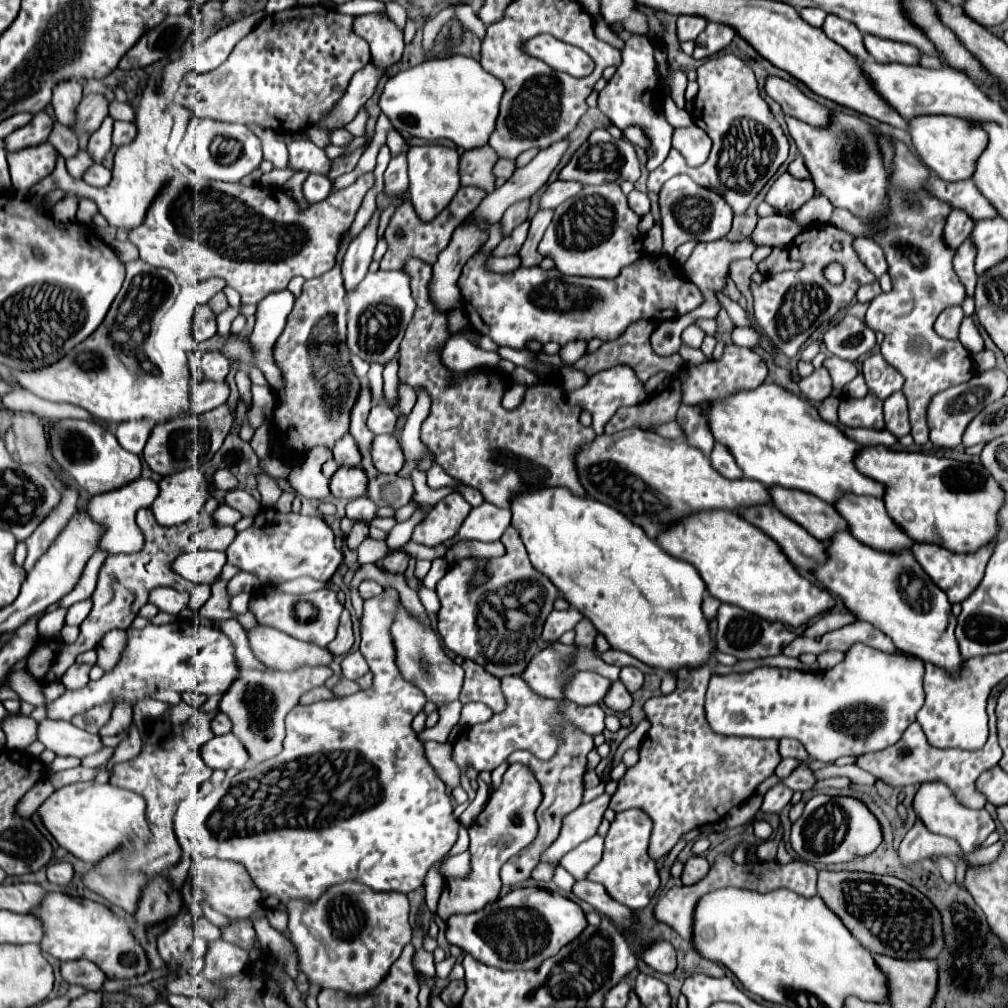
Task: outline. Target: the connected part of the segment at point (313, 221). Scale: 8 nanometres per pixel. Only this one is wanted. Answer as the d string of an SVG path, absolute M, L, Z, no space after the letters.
M184 167L154 199L144 223L132 229L128 239L138 245L140 259L148 265L166 267L176 277L184 279L186 275L192 279L224 277L228 285L242 295L242 303L258 303L268 293L286 289L290 279L296 275L312 279L332 269L334 257L338 253L340 233L354 221L354 213L360 209L360 203L372 183L374 175L364 173L350 187L326 197L320 203L310 205L306 211L298 211L298 205L282 189L262 185L242 187L240 183L210 181L194 175Z

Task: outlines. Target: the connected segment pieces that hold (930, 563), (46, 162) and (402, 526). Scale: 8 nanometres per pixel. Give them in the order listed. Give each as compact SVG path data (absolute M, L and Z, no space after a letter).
M992 541L992 549L980 549L980 553L972 553L972 557L964 557L964 553L948 553L948 549L940 549L940 545L924 545L924 543L914 543L912 551L916 561L932 577L932 581L940 589L944 589L944 593L948 595L948 601L962 603L964 599L968 599L968 595L972 595L976 585L980 585L984 577L984 567L990 555L994 553L994 547L996 547L996 541Z
M50 143L8 153L12 185L16 189L28 189L36 185L40 179L44 179L54 171L56 159L58 159L58 151Z
M422 505L422 509L416 509L416 511L414 511L414 515L412 515L408 521L398 523L398 525L388 533L386 543L388 543L390 551L394 551L394 549L402 547L402 545L410 539L410 535L412 535L412 531L414 531L414 527L416 527L420 521L424 521L426 513L428 513L428 507L426 507L426 505Z

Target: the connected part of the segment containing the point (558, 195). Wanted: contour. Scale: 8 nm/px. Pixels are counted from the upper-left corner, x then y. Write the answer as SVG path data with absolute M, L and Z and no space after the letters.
M554 181L552 185L548 185L546 193L542 195L540 207L542 209L556 209L560 203L564 203L566 199L574 197L576 193L582 191L584 185L580 185L578 181Z

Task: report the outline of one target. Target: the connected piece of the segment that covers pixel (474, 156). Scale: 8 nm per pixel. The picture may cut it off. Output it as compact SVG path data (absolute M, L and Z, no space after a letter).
M480 147L480 149L472 149L472 151L466 151L460 159L460 185L475 186L492 193L494 187L494 165L496 165L498 157L494 153L492 147Z

